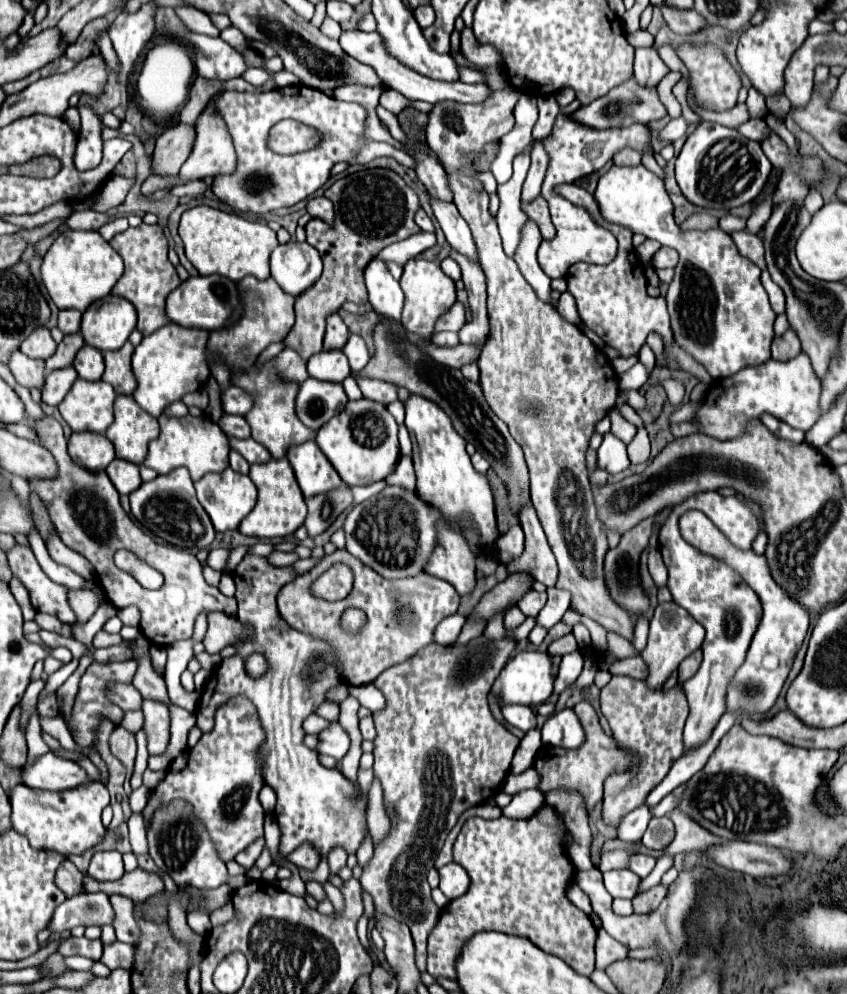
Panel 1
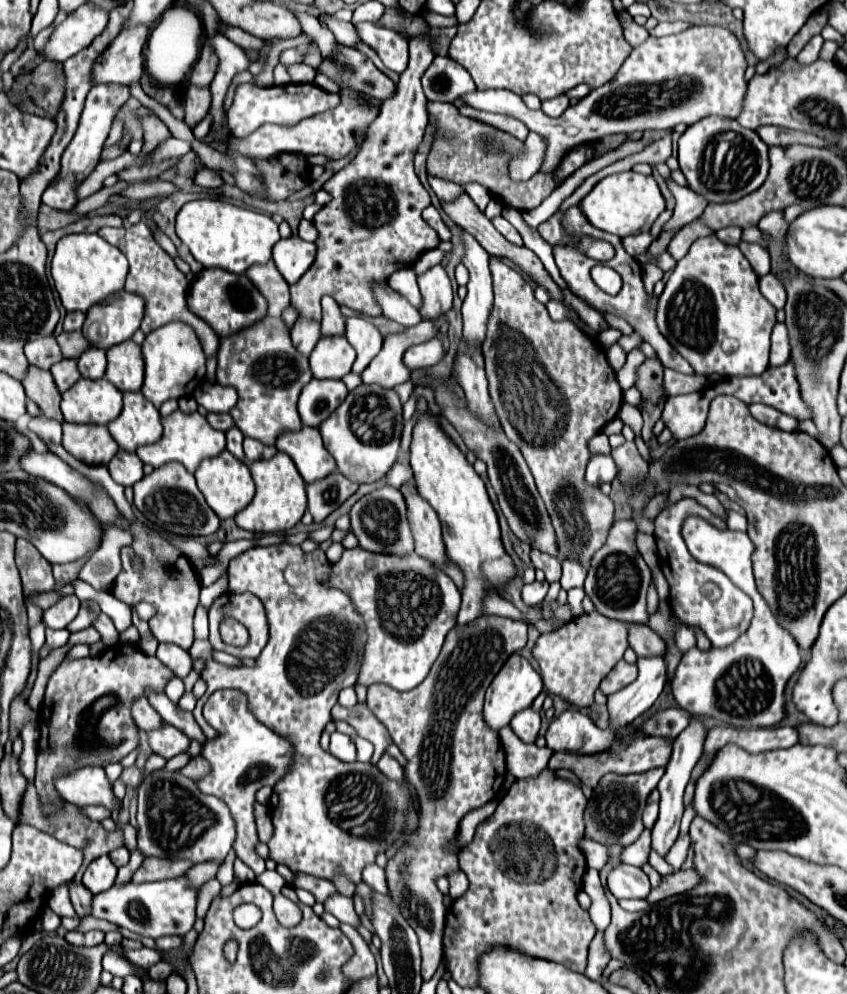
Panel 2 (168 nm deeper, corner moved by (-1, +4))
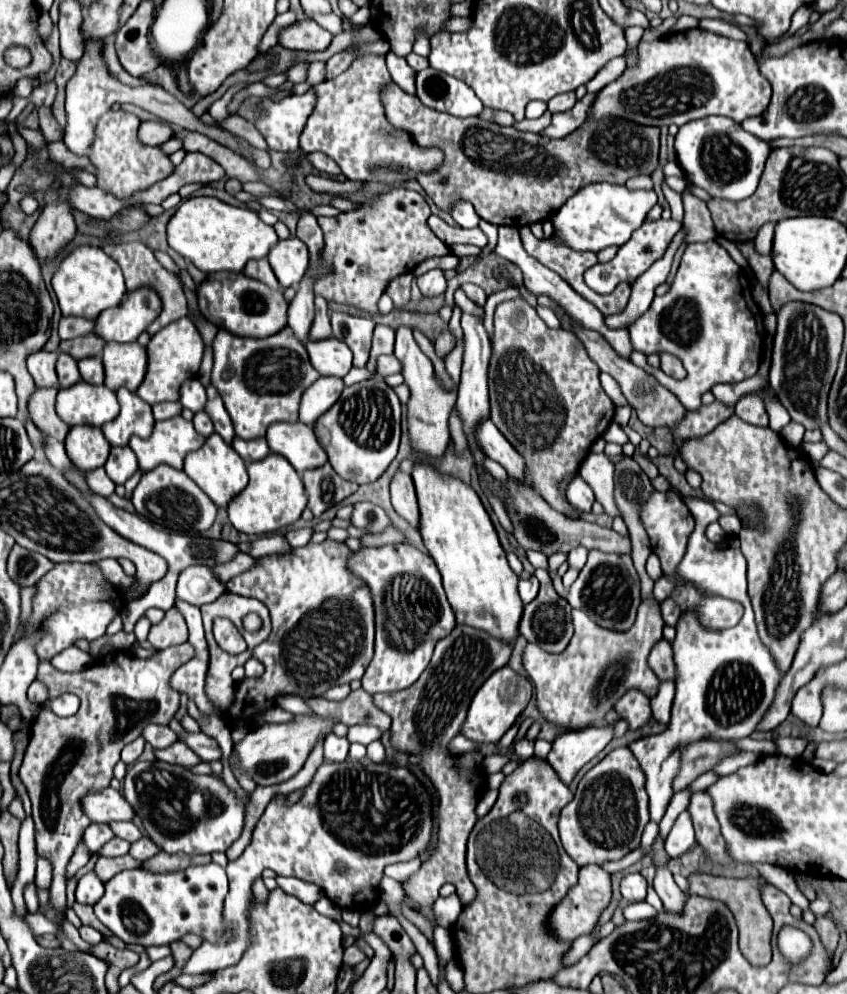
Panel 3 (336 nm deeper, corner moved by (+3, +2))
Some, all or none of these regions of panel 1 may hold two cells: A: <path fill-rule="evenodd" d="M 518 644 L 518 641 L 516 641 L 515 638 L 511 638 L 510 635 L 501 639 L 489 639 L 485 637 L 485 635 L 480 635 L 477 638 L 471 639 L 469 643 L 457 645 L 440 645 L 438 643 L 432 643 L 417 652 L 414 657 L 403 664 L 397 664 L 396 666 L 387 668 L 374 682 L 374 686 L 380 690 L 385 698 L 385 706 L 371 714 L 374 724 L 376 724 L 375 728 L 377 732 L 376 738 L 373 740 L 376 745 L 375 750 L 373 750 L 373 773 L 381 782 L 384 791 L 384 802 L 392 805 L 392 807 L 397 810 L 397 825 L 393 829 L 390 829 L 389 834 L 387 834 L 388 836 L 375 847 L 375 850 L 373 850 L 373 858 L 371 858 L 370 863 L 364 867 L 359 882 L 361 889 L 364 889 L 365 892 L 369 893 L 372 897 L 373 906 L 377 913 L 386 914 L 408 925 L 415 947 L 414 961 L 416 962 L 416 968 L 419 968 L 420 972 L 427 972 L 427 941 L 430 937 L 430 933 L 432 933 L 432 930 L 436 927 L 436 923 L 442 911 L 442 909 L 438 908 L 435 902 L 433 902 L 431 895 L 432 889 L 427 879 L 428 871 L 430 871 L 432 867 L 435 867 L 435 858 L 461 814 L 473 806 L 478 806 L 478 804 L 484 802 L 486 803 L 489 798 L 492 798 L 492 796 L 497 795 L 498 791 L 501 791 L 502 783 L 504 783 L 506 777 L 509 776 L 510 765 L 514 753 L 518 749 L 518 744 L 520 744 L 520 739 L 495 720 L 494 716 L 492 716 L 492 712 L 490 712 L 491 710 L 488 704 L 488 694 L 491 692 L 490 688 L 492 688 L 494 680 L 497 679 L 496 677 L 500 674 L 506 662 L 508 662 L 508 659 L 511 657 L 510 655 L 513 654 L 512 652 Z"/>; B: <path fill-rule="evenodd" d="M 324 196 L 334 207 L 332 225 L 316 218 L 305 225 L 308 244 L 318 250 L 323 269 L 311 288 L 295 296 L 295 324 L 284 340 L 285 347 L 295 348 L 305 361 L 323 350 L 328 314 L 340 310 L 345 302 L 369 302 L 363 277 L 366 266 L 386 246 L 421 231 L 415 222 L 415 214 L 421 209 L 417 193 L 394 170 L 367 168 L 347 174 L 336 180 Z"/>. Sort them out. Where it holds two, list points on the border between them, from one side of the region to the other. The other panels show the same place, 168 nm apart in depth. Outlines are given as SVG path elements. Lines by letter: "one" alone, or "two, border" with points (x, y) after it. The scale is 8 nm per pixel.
A: one
B: one

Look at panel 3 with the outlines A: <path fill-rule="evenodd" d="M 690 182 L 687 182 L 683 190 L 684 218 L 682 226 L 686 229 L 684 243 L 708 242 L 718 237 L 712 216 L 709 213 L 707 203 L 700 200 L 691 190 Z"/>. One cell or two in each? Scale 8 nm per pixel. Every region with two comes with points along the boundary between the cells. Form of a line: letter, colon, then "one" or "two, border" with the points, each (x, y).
A: one

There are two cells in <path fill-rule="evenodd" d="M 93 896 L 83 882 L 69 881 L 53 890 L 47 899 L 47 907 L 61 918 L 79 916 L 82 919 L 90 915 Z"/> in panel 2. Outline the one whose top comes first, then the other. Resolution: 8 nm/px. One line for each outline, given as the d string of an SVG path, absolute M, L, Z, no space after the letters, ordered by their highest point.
M69 881L68 891L71 903L73 903L78 916L82 919L84 916L90 915L94 894L83 885L83 882Z
M63 884L61 887L56 888L56 890L53 890L53 893L51 893L49 899L47 899L47 907L61 918L67 916L71 916L71 918L78 917L69 897L68 884Z

